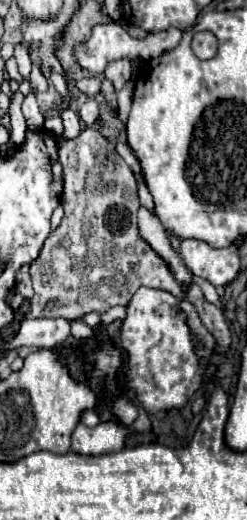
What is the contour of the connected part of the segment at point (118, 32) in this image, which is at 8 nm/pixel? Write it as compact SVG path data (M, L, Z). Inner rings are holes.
M112 22L112 24L98 24L94 30L92 30L92 36L90 40L82 42L76 50L76 58L80 62L80 66L84 70L90 70L90 72L104 72L104 68L114 62L114 60L120 60L120 58L128 58L128 60L136 60L136 58L142 58L142 60L150 60L150 58L158 58L160 54L172 50L178 46L182 38L182 32L178 28L168 28L168 30L162 30L160 34L148 34L144 40L136 40L132 38L122 26L120 22Z

